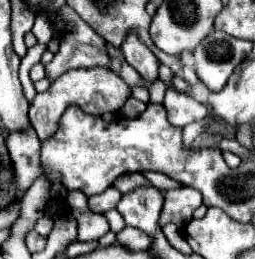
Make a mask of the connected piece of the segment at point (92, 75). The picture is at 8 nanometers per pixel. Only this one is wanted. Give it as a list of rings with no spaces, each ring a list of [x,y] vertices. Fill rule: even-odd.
[[[110,67],[70,69],[62,77],[58,77],[48,87],[48,91],[36,95],[36,99],[30,105],[30,121],[32,121],[32,127],[36,129],[40,141],[44,141],[56,131],[58,121],[68,105],[78,105],[90,115],[104,115],[104,113],[114,113],[114,111],[122,109],[122,105],[128,101],[130,95],[132,95],[130,85],[126,85],[126,81]]]

